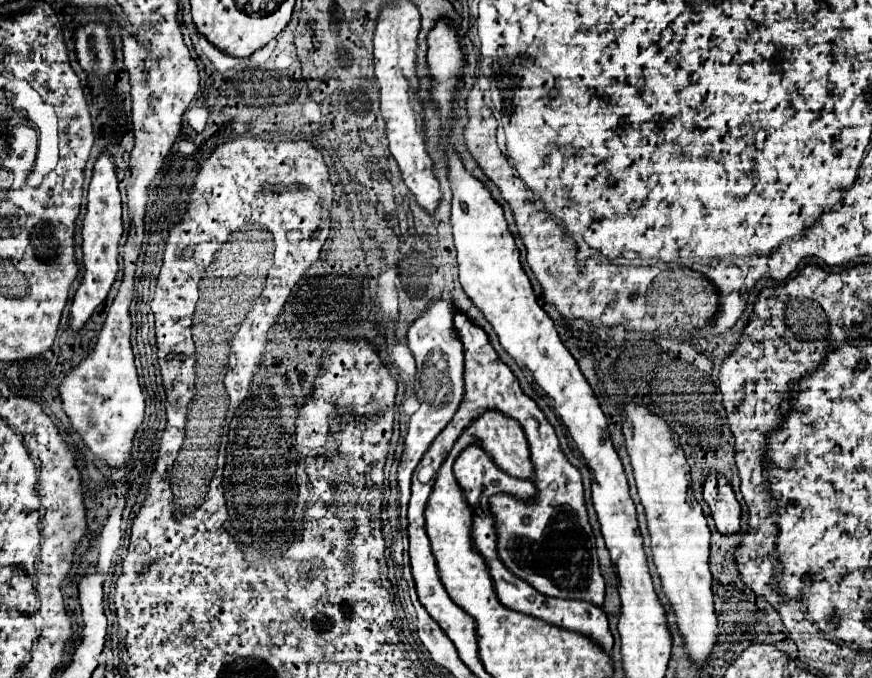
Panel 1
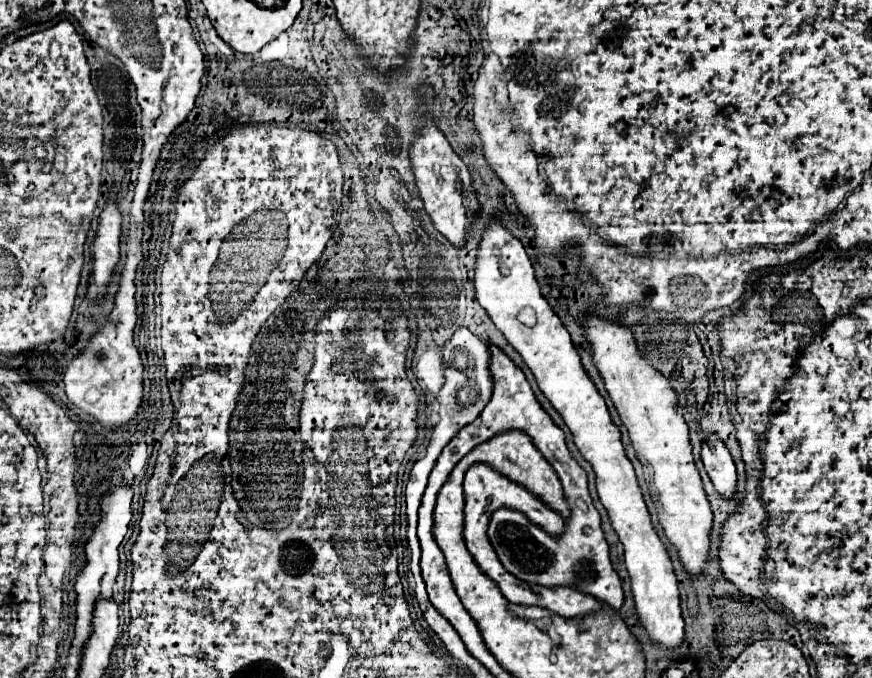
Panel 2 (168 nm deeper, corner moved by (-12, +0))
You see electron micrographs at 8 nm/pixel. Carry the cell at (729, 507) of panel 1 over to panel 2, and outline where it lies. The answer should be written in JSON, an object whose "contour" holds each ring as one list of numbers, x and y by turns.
{"contour":[[710,435,704,441,702,461,704,461,704,469,710,475,716,491,724,499,732,499,736,495,736,467,734,467,734,461,728,449,716,435]]}

